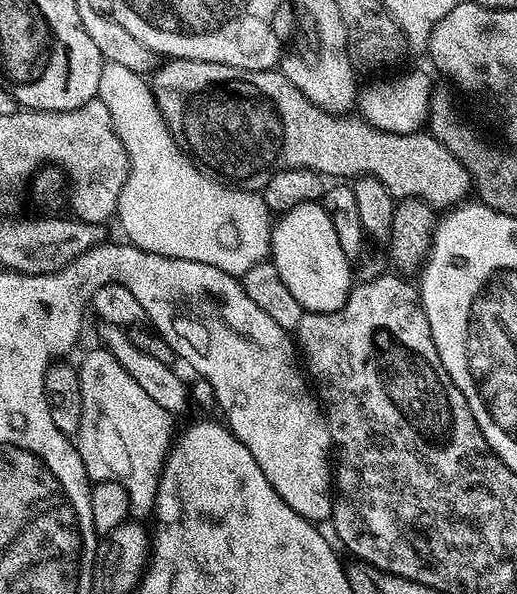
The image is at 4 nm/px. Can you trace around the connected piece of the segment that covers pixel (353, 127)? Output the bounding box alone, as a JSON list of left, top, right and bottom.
[151,59,471,209]

